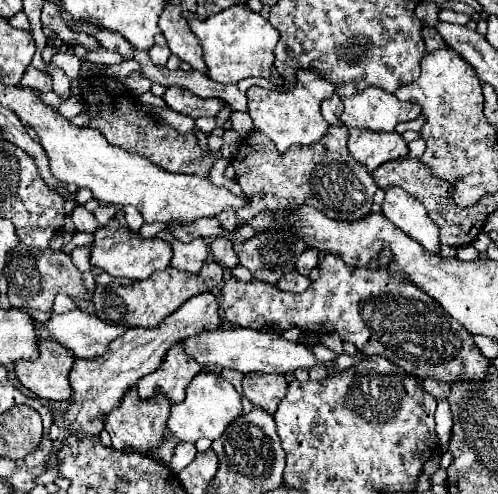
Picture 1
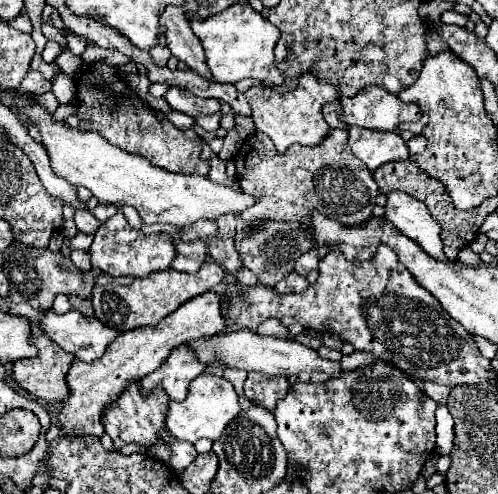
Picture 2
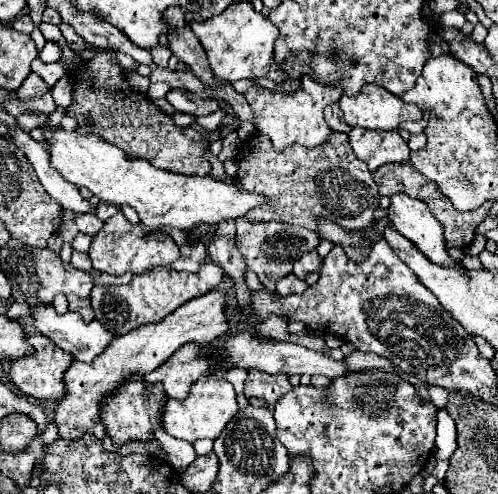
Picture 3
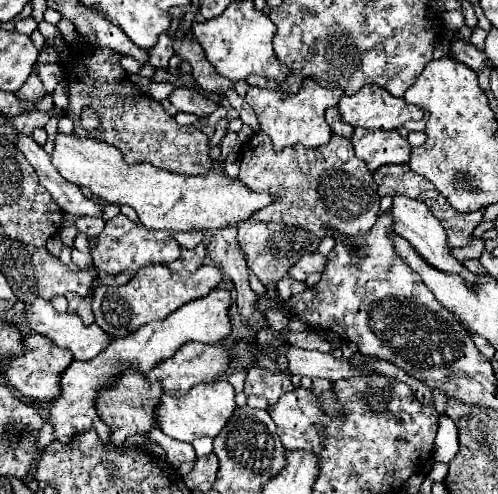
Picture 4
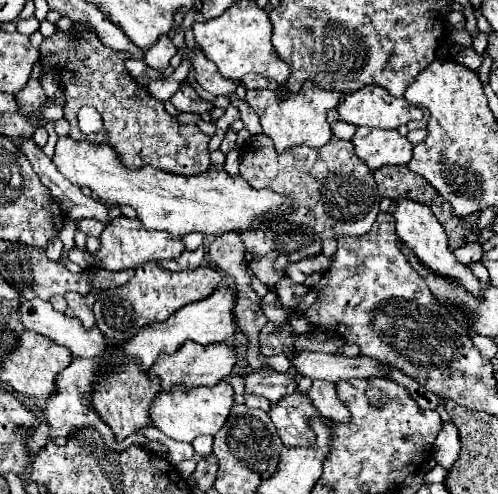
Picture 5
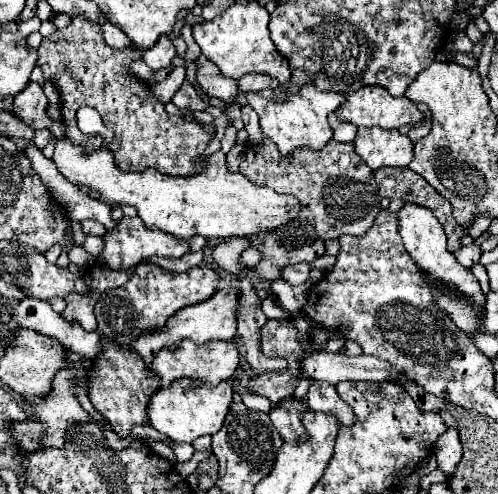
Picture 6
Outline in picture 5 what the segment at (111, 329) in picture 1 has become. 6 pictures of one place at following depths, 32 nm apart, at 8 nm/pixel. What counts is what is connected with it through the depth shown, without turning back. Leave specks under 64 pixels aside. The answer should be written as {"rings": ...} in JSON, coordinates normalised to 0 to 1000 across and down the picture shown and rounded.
{"rings":[[[44,607],[44,619],[40,619],[40,648],[44,656],[56,664],[56,668],[68,668],[76,676],[88,676],[96,680],[104,692],[137,704],[153,725],[193,725],[201,721],[209,709],[213,709],[213,684],[209,676],[201,672],[197,660],[173,668],[161,648],[153,648],[149,640],[133,640],[133,636],[120,636],[104,623],[100,611],[92,607]]]}

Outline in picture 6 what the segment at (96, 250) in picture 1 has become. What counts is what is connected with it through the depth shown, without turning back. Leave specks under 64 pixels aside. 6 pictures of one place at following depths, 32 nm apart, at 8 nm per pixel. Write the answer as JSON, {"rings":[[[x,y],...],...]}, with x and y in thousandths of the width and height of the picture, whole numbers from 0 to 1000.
{"rings":[[[273,437],[273,441],[245,441],[233,449],[233,462],[225,462],[225,470],[213,470],[205,478],[209,486],[209,510],[193,522],[201,534],[225,543],[225,547],[261,547],[273,543],[285,530],[297,530],[305,518],[321,518],[321,522],[361,522],[365,514],[378,510],[378,494],[373,486],[361,486],[337,470],[313,466],[313,462],[293,462],[289,449]]]}

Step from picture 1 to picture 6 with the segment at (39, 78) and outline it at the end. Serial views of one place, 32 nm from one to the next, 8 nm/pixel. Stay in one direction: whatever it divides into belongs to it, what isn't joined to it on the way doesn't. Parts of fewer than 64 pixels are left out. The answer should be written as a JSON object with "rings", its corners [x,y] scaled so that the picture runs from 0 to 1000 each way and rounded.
{"rings":[[[56,166],[56,174],[28,194],[28,227],[64,259],[94,259],[112,279],[131,275],[133,255],[124,243],[110,249],[92,235],[92,190],[76,166]]]}

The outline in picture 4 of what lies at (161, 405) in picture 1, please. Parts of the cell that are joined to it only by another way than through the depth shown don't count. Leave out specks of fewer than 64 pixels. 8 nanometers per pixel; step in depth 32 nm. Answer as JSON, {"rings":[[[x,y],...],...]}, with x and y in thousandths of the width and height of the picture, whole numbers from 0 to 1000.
{"rings":[[[257,749],[249,753],[249,761],[241,761],[233,769],[233,777],[225,777],[217,789],[201,794],[193,822],[197,822],[197,838],[205,846],[205,854],[213,862],[221,862],[221,887],[225,897],[243,905],[261,883],[293,883],[297,870],[305,870],[313,862],[313,818],[321,818],[329,789],[321,773],[297,773],[289,757],[273,753],[273,749]]]}

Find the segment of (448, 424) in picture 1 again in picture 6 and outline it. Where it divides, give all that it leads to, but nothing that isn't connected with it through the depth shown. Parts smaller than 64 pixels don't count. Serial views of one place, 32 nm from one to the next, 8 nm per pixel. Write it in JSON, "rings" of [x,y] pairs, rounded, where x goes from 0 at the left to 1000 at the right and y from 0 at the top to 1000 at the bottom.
{"rings":[[[900,862],[900,874],[892,874],[892,883],[884,883],[884,891],[876,891],[871,919],[876,919],[880,943],[892,951],[896,964],[904,964],[928,927],[928,899],[924,899],[916,866]]]}

